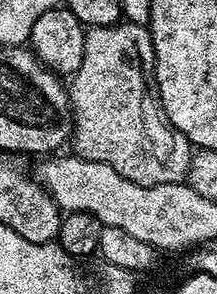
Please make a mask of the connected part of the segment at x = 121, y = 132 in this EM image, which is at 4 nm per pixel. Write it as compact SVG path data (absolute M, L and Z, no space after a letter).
M124 20L117 25L92 25L85 32L85 55L81 67L70 78L71 119L73 122L74 156L87 161L105 163L125 175L138 185L177 185L186 178L191 162L193 146L187 136L178 133L171 126L171 120L163 115L163 106L159 104L149 80L149 69L143 66L143 53L150 50L151 31L147 25L135 25Z

